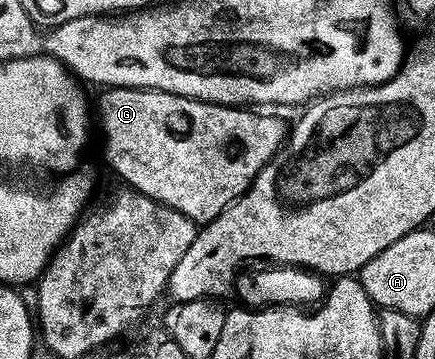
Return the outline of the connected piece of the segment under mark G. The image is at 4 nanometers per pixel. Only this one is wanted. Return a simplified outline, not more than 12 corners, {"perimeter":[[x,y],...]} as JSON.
{"perimeter":[[146,87],[100,92],[105,155],[198,225],[287,123]]}

